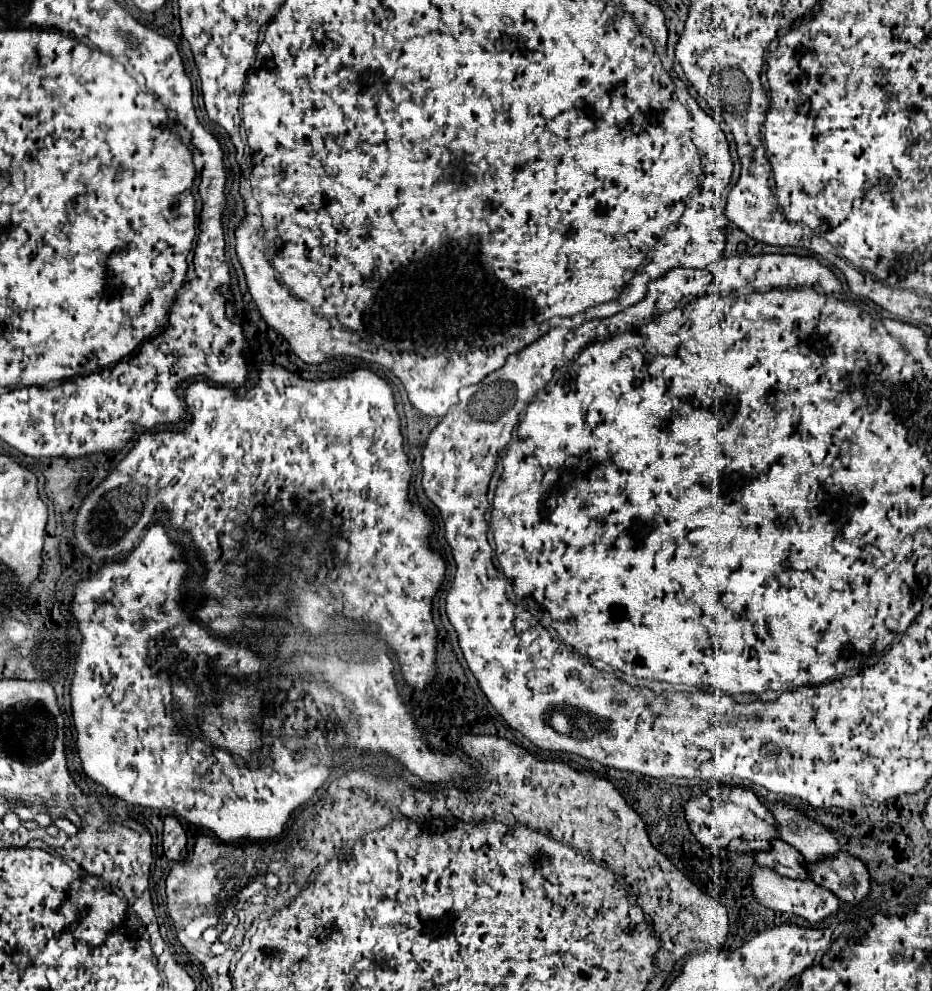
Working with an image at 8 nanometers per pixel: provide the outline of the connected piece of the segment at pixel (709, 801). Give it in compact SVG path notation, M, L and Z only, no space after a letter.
M722 786L718 790L706 790L698 796L692 796L684 804L684 816L690 832L704 846L716 846L740 852L754 854L770 848L770 838L776 836L776 820L764 804L754 796L754 792L742 786Z

